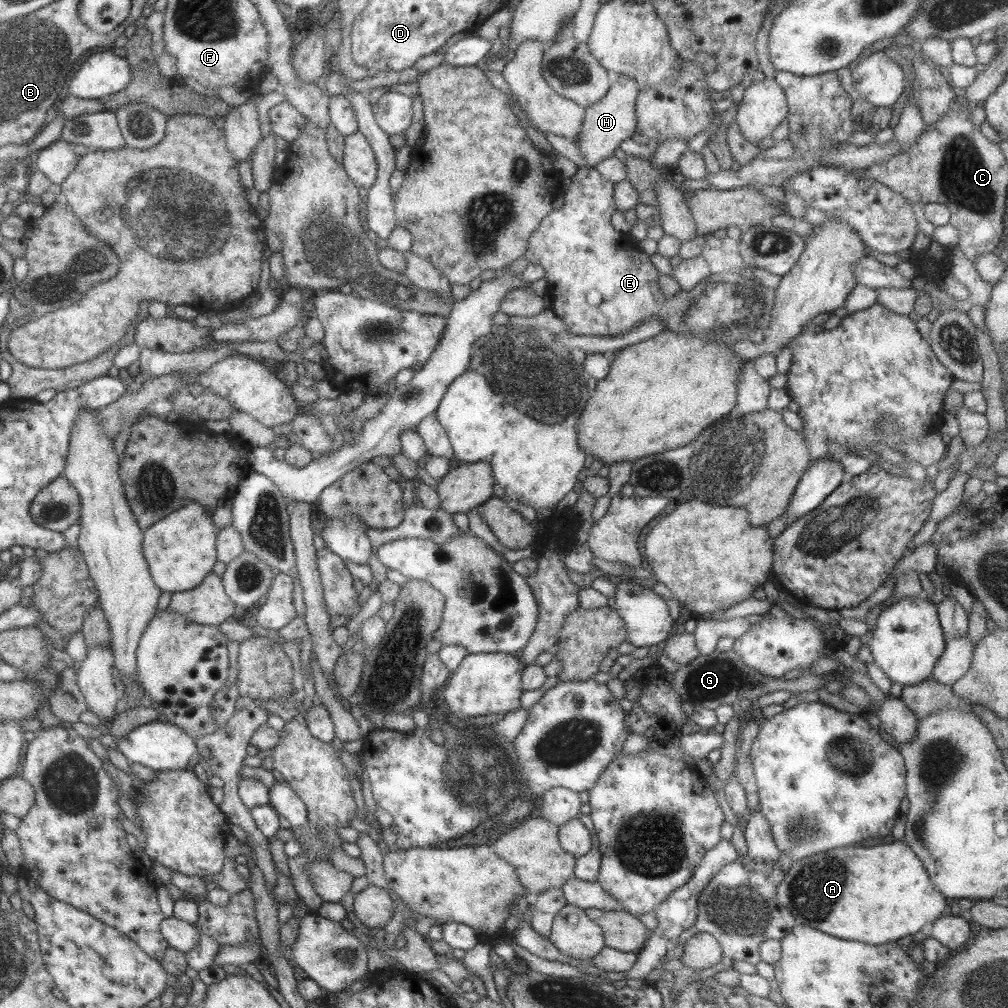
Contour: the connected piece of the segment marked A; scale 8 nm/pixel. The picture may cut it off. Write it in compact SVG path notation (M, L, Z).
M887 839L887 844L877 844L869 848L832 848L799 861L792 861L790 867L783 880L777 884L776 896L779 904L791 912L796 923L815 928L840 940L855 940L871 945L899 942L903 936L924 931L949 910L947 900L931 885L922 862L904 841Z

